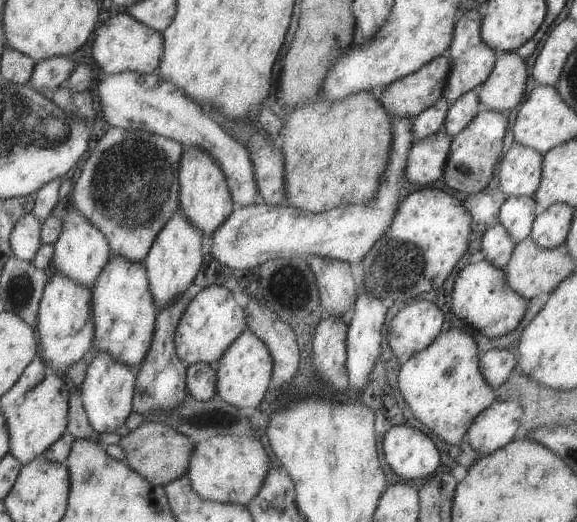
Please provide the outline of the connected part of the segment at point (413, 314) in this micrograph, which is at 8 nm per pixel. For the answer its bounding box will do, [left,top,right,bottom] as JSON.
[386,298,445,356]

